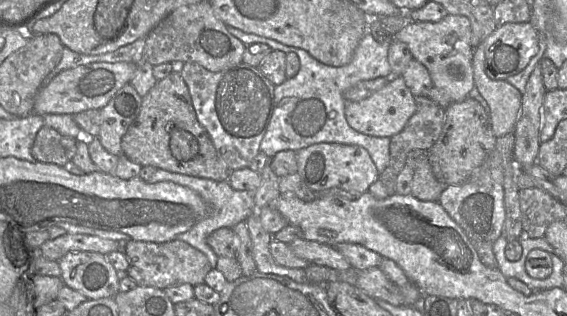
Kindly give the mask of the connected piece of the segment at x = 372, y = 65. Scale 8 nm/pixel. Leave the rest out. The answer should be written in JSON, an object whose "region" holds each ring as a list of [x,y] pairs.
{"region":[[[227,26],[227,29],[245,45],[263,43],[272,50],[280,50],[284,53],[294,52],[300,60],[298,73],[274,87],[274,107],[260,143],[261,152],[272,157],[283,150],[296,152],[317,143],[356,145],[368,151],[379,174],[384,172],[390,160],[390,138],[374,137],[354,130],[345,117],[347,101],[344,98],[344,93],[361,81],[393,76],[388,61],[388,43],[378,42],[370,32],[365,33],[355,50],[352,61],[347,65],[335,67],[318,61],[301,48],[245,33],[232,26]]]}

